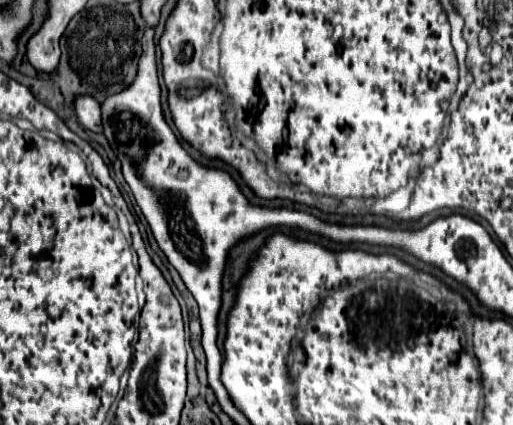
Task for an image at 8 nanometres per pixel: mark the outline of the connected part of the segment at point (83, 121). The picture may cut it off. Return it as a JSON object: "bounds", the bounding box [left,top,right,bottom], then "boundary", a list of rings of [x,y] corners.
{"bounds":[74,97,102,133],"boundary":[[[84,97],[84,99],[76,99],[74,103],[74,111],[80,119],[80,125],[94,131],[94,133],[102,133],[102,113],[100,113],[100,103],[94,97]]]}

